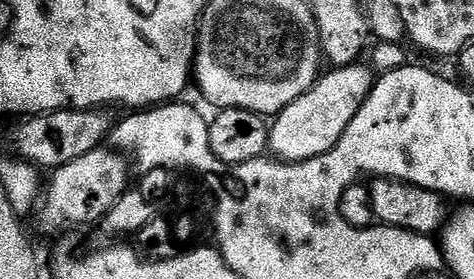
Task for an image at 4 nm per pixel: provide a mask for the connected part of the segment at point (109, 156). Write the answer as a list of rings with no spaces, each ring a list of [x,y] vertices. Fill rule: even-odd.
[[[100,146],[87,154],[62,165],[50,173],[51,181],[46,181],[41,203],[37,208],[39,228],[47,236],[58,232],[67,232],[70,228],[79,228],[82,224],[98,225],[103,217],[111,213],[112,206],[127,191],[132,169],[124,153],[110,147]]]

